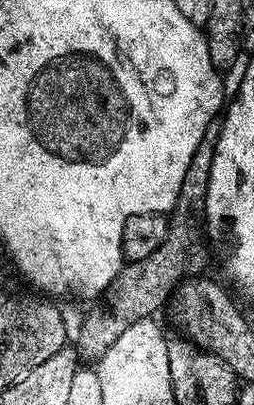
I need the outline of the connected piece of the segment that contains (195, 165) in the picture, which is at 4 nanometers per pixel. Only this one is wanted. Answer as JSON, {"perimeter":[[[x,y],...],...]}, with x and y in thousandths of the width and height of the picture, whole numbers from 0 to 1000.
{"perimeter":[[[835,304],[807,323],[791,353],[776,353],[776,373],[760,373],[760,393],[744,393],[744,415],[728,420],[728,442],[713,442],[705,489],[654,548],[657,575],[626,615],[547,647],[488,652],[469,667],[413,723],[421,763],[437,773],[358,773],[331,788],[327,805],[311,812],[311,852],[303,849],[307,879],[343,889],[331,894],[386,894],[413,867],[429,867],[429,857],[461,847],[461,827],[476,827],[492,807],[606,785],[610,770],[638,753],[646,760],[693,706],[717,694],[780,686],[811,667],[799,662],[815,654],[819,617],[807,612],[807,556],[791,538],[858,341],[862,309]]]}

